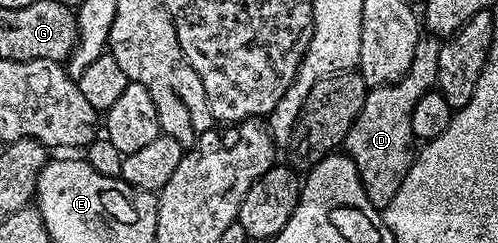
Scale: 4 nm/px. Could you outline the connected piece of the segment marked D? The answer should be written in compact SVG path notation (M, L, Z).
M422 35L415 43L415 54L407 73L390 85L371 88L367 92L364 107L360 107L360 115L356 115L356 123L352 123L346 136L345 152L352 159L352 163L356 163L360 183L370 202L379 211L384 211L388 203L392 203L396 191L400 191L400 183L404 183L404 175L408 175L416 160L412 107L416 107L420 98L437 86L440 67L439 44L439 38Z

